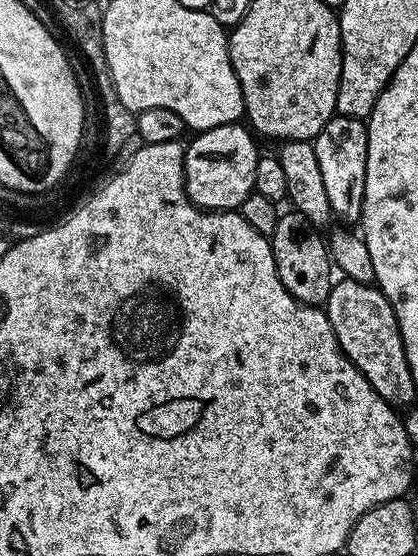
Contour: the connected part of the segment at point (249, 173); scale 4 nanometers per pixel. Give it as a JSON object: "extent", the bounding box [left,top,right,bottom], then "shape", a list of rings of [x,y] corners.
{"extent":[185,124,259,212],"shape":[[[234,124],[203,130],[192,137],[185,146],[185,191],[188,198],[206,212],[236,211],[243,200],[254,193],[255,164],[259,157],[253,143],[254,135],[244,125]]]}

